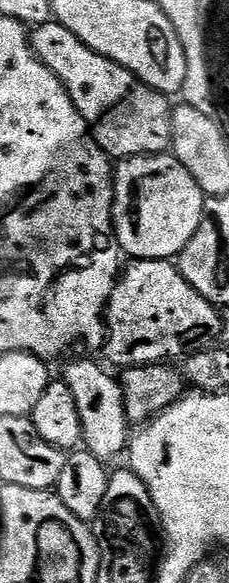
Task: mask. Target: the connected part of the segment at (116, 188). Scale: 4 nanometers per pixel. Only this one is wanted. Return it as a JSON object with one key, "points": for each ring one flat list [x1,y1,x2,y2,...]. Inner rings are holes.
{"points":[[162,154,159,156,132,156,130,160,122,160,116,165,115,175,113,178,113,226,117,243,126,257,133,260,173,260,180,256,181,251,191,242,195,230,199,230,199,222,205,217,206,195,201,191,200,186,191,178,191,174,183,165,178,162,176,156,172,154]]}

